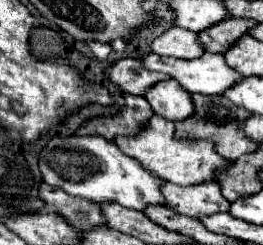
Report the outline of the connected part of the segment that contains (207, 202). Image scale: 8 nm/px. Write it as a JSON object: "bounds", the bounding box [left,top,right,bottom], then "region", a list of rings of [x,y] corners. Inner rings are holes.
{"bounds":[162,181,230,219],"region":[[[210,181],[194,187],[180,187],[174,183],[166,183],[162,187],[162,195],[166,197],[168,207],[192,219],[202,219],[212,213],[230,209],[230,201],[222,197],[218,181]]]}

